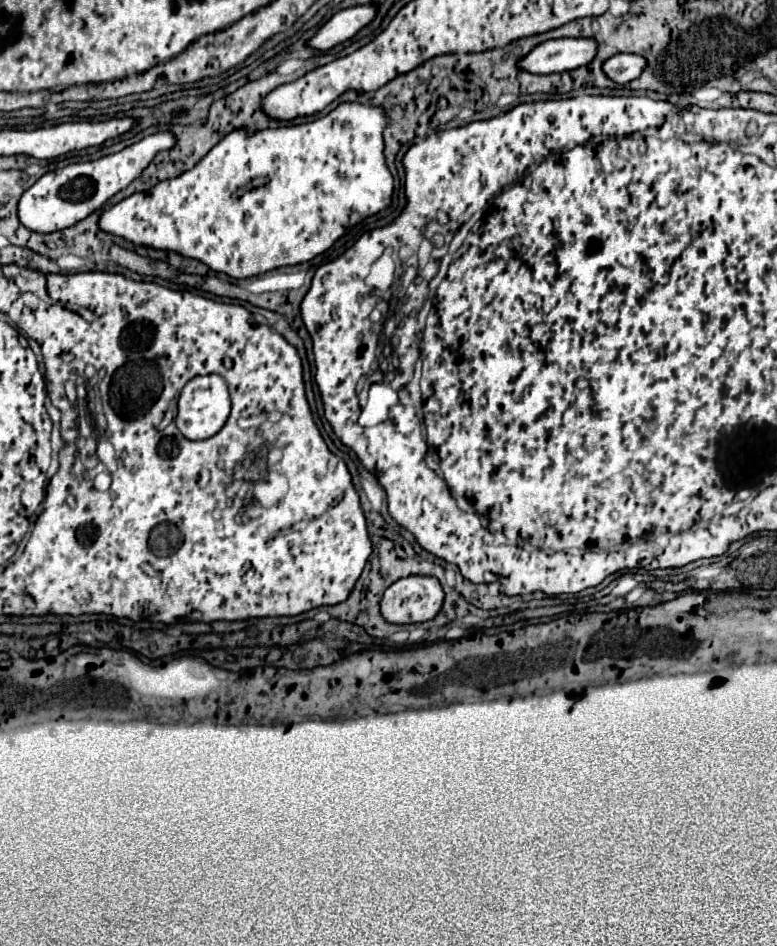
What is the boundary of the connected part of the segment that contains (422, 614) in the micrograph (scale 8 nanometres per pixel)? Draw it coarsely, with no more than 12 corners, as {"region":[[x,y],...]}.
{"region":[[412,575],[386,589],[388,623],[424,623],[438,615],[436,577]]}

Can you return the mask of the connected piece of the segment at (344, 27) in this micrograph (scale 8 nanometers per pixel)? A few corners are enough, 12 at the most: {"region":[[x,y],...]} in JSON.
{"region":[[376,3],[342,9],[306,45],[348,41],[378,15]]}

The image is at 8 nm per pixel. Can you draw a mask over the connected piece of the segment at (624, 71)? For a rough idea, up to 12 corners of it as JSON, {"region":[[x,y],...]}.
{"region":[[612,55],[604,75],[626,85],[636,79],[646,61],[640,55]]}

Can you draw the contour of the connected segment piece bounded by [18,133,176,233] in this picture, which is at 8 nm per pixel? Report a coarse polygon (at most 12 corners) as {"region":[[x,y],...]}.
{"region":[[158,133],[42,175],[18,203],[24,227],[66,229],[174,147]]}

